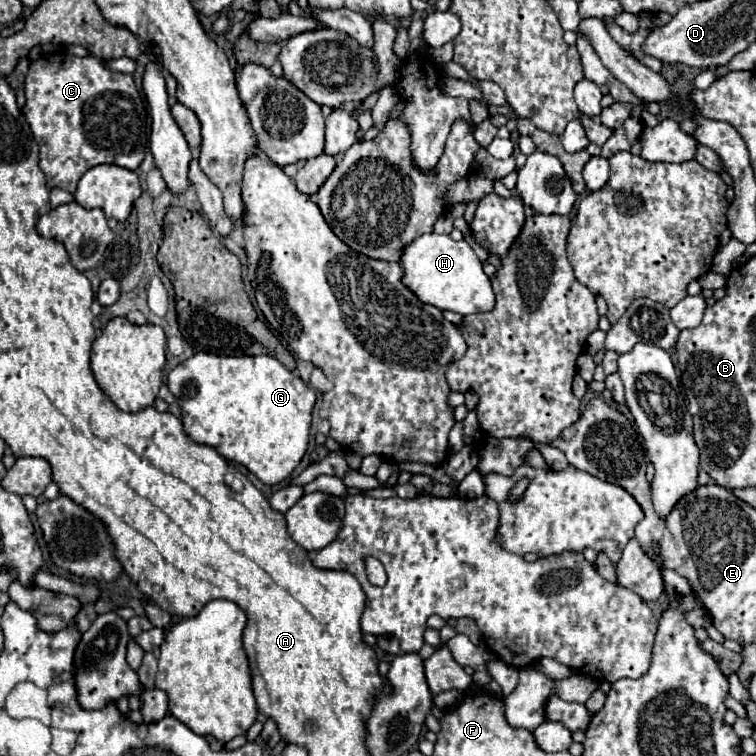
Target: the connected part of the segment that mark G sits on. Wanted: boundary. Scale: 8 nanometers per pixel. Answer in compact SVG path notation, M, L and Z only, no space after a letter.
M197 353L195 357L179 363L167 377L169 391L175 395L181 411L185 433L195 443L205 443L227 461L245 465L257 479L267 485L285 481L303 459L309 445L311 411L315 405L315 391L311 391L301 377L295 377L275 357L219 357Z

